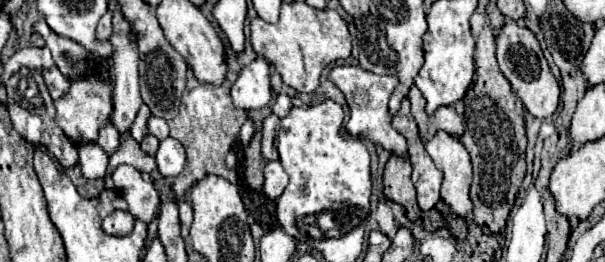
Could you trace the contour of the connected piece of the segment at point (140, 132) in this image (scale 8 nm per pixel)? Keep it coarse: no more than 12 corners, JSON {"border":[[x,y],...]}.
{"border":[[148,106],[140,108],[130,130],[138,144],[148,134],[146,120],[150,116]]}

